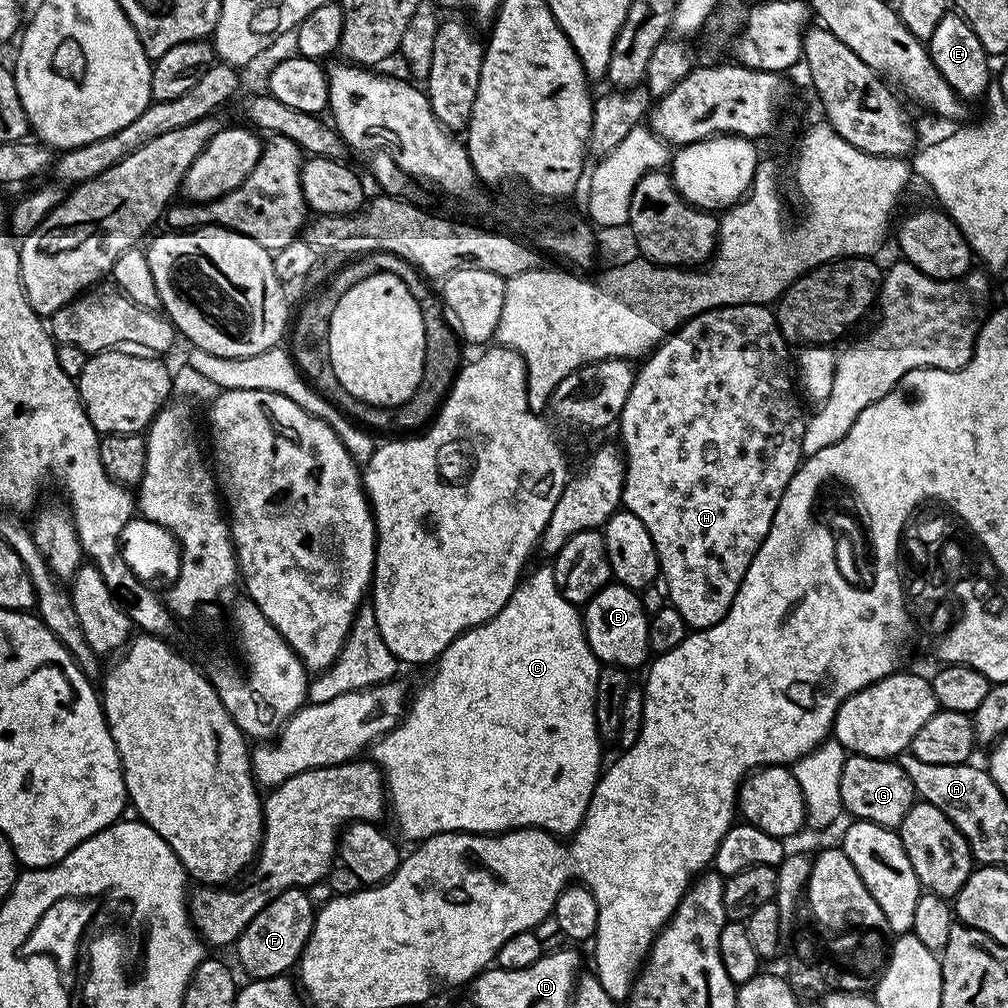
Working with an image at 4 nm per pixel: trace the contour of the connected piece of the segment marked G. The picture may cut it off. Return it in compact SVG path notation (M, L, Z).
M849 755L842 766L843 811L856 820L869 820L883 828L896 830L917 800L916 787L910 782L906 770L902 770L895 759L879 760L869 756Z

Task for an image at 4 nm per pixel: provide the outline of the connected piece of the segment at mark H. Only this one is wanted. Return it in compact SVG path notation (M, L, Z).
M735 304L729 308L712 308L681 324L641 363L645 363L644 365L636 368L636 377L630 386L626 406L622 406L622 414L618 421L618 429L620 428L618 444L624 454L622 504L627 511L642 518L642 526L650 530L650 538L658 554L660 576L663 587L666 589L667 603L676 608L678 614L682 614L689 629L709 628L722 622L722 618L728 613L738 594L740 583L754 554L762 546L770 530L774 510L778 510L790 478L794 478L794 474L800 469L804 456L802 434L806 423L806 412L800 409L800 404L792 393L794 372L790 367L790 360L788 364L788 351L790 351L790 345L778 330L776 314L771 307L762 304Z

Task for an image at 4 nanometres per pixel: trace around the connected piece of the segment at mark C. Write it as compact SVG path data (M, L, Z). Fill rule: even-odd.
M544 566L537 572L531 572L529 571L522 582L517 584L510 602L502 606L502 610L494 619L464 632L440 655L434 664L436 673L414 692L404 719L395 728L390 729L381 740L377 740L370 749L371 759L384 773L386 796L390 801L390 816L392 812L401 834L412 840L411 842L428 840L440 832L499 834L510 832L513 828L540 828L544 832L552 833L553 836L568 838L579 830L580 823L584 820L596 789L596 782L602 775L602 741L594 718L594 690L602 664L588 645L581 609L562 598L554 582L551 567Z

